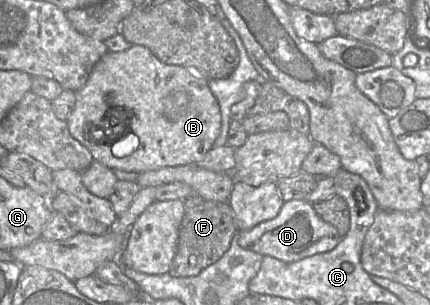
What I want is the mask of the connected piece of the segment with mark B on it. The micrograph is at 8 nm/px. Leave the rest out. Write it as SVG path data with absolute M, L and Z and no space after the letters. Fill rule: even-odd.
M130 45L124 51L107 52L94 65L85 85L75 92L75 108L66 121L69 132L90 151L94 161L112 170L139 174L163 167L196 164L212 149L221 131L220 106L209 88L208 81L186 67L163 63L145 46ZM115 118L119 121L116 130L118 138L112 141L100 140L91 132L93 139L96 140L91 142L84 136L84 131L87 131L90 136L89 126L93 124L95 128L102 127L106 131L107 125L113 125ZM128 133L138 137L138 147L130 154L119 157L113 153L113 145Z

